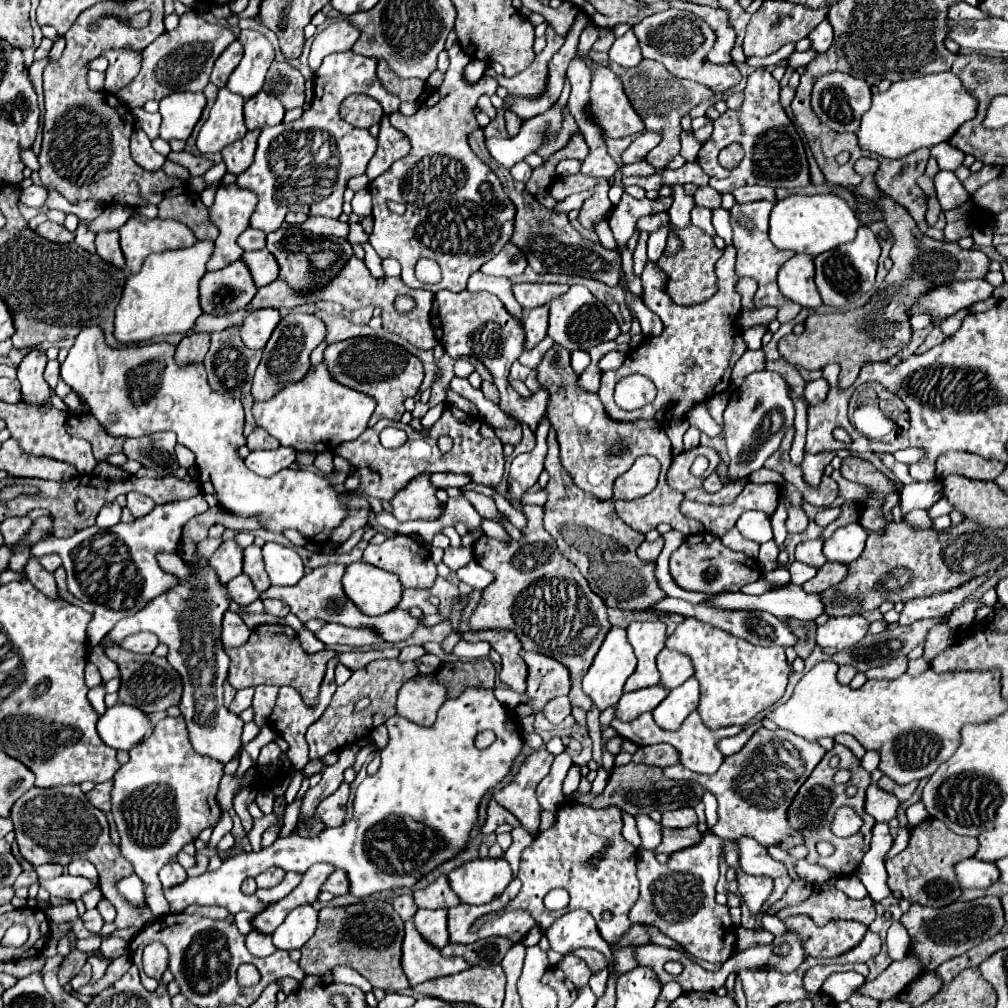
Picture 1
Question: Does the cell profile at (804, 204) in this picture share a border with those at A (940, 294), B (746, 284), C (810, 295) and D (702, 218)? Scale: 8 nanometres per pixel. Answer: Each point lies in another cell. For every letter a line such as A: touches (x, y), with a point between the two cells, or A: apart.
A: apart
B: apart
C: touches (804, 254)
D: apart

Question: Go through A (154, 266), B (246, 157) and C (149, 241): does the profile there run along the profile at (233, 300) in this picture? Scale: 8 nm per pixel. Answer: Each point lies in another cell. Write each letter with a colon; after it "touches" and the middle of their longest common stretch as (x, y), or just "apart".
A: touches (198, 293)
B: apart
C: apart

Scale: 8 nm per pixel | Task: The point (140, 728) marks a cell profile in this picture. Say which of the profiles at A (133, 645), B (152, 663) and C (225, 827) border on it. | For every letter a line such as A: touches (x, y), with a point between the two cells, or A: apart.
A: apart
B: touches (134, 706)
C: apart

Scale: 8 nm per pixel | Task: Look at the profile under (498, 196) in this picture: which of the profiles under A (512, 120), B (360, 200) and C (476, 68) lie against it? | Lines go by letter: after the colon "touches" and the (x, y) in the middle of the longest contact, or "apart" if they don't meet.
A: apart
B: touches (371, 201)
C: touches (465, 76)

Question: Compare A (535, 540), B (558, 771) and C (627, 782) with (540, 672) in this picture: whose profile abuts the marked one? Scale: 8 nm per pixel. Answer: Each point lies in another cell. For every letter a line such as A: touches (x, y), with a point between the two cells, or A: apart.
A: touches (556, 660)
B: apart
C: apart

